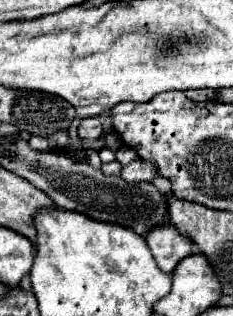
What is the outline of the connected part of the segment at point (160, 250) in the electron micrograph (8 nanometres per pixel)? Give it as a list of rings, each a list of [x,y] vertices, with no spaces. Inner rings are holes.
[[[174,225],[158,227],[158,231],[154,231],[154,235],[146,237],[146,243],[148,243],[158,267],[164,273],[172,273],[182,259],[186,259],[188,255],[194,253],[190,239],[180,235]]]

